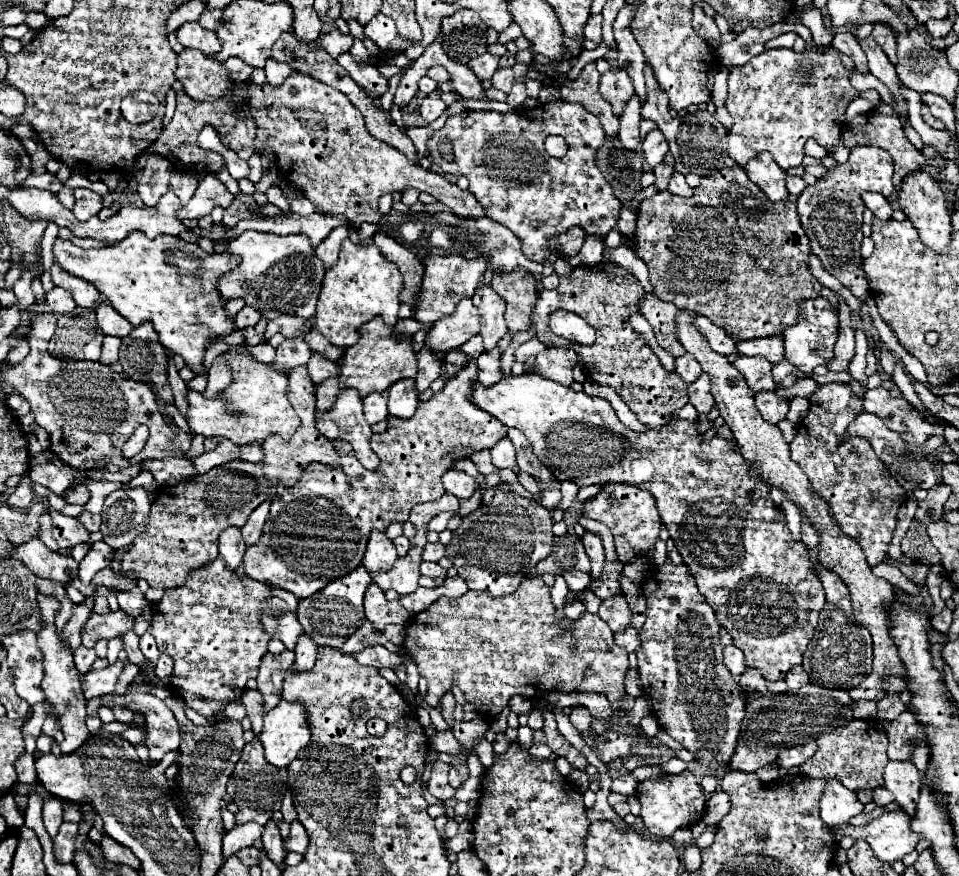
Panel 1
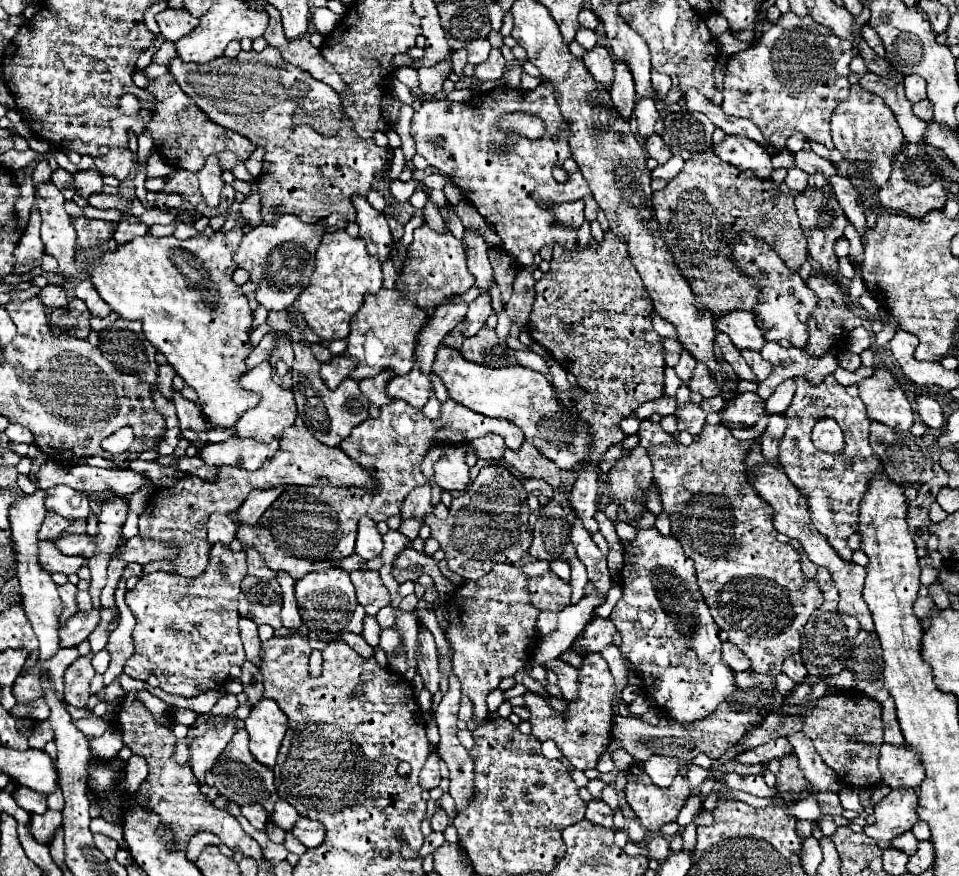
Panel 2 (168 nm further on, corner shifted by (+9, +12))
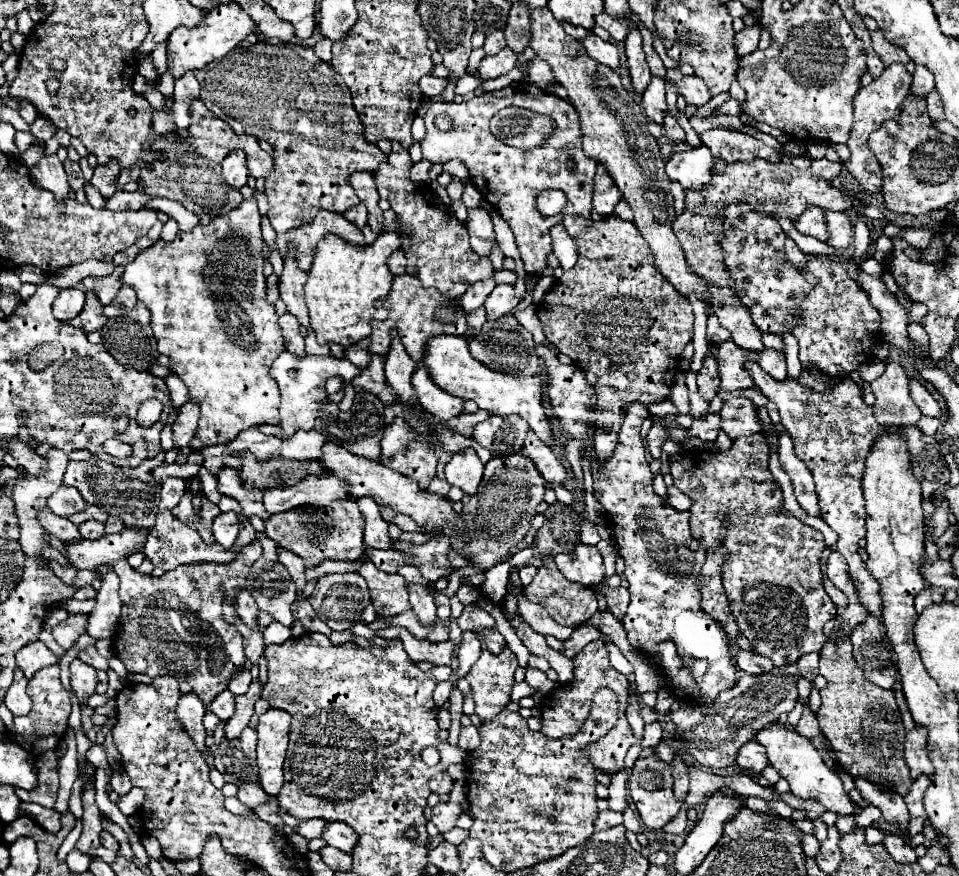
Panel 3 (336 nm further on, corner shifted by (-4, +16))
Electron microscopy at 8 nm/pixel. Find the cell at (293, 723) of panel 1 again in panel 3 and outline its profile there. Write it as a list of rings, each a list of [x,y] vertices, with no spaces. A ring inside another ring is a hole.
[[[269,708],[259,716],[257,764],[263,790],[269,796],[277,796],[279,788],[283,786],[283,760],[289,742],[291,718],[293,716],[289,712],[283,712],[279,708]]]

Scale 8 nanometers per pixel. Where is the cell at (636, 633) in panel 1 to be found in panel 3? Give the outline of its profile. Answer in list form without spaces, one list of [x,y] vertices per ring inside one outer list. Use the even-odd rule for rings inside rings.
[[[581,624],[579,628],[573,630],[571,638],[565,640],[565,652],[563,652],[563,654],[565,654],[567,658],[573,658],[573,656],[577,656],[577,654],[587,646],[587,642],[591,642],[591,640],[605,640],[605,642],[609,642],[609,638],[607,638],[597,626]]]

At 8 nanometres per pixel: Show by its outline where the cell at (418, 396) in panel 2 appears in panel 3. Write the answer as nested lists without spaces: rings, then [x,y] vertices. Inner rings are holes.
[[[419,366],[413,376],[411,376],[411,384],[415,390],[415,396],[419,400],[419,404],[431,412],[433,416],[437,416],[439,420],[449,420],[457,414],[463,412],[463,400],[457,396],[451,396],[449,392],[439,390],[439,386],[431,380],[427,366]]]

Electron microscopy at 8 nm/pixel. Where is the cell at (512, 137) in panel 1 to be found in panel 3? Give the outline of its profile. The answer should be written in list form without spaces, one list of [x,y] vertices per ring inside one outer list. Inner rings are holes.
[[[509,84],[499,92],[485,92],[483,96],[475,96],[461,104],[433,100],[425,114],[425,128],[427,134],[421,140],[423,158],[433,164],[445,164],[453,158],[461,160],[469,170],[471,182],[477,186],[483,198],[491,202],[495,210],[499,210],[501,218],[513,230],[525,270],[541,274],[547,266],[547,256],[552,253],[549,234],[551,226],[561,224],[563,216],[567,214],[587,216],[591,212],[593,176],[597,162],[587,158],[581,150],[581,132],[575,108],[567,100],[541,90],[535,84]],[[503,106],[523,106],[539,114],[549,114],[551,118],[555,118],[557,130],[553,136],[549,136],[549,140],[543,146],[533,150],[505,146],[503,142],[495,140],[495,136],[491,136],[489,132],[489,118],[495,114],[495,110],[501,110]],[[439,112],[451,118],[451,130],[439,130],[435,126],[435,114]],[[569,156],[573,156],[573,160],[577,162],[577,172],[569,172],[565,168],[565,160]],[[545,188],[561,188],[567,194],[569,204],[561,214],[543,216],[537,210],[537,194]]]

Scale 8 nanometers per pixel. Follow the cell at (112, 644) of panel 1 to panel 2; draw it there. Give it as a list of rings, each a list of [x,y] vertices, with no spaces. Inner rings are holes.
[[[102,650],[102,652],[98,652],[98,654],[94,656],[94,670],[96,670],[98,674],[104,674],[104,672],[108,670],[109,663],[110,654],[108,654],[108,650]]]

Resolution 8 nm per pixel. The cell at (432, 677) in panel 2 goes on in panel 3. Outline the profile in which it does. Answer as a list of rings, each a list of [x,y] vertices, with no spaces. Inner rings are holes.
[[[409,584],[407,588],[409,588],[409,602],[411,602],[413,612],[417,614],[419,622],[427,628],[433,628],[435,620],[437,620],[437,608],[435,608],[431,592],[419,584]]]

